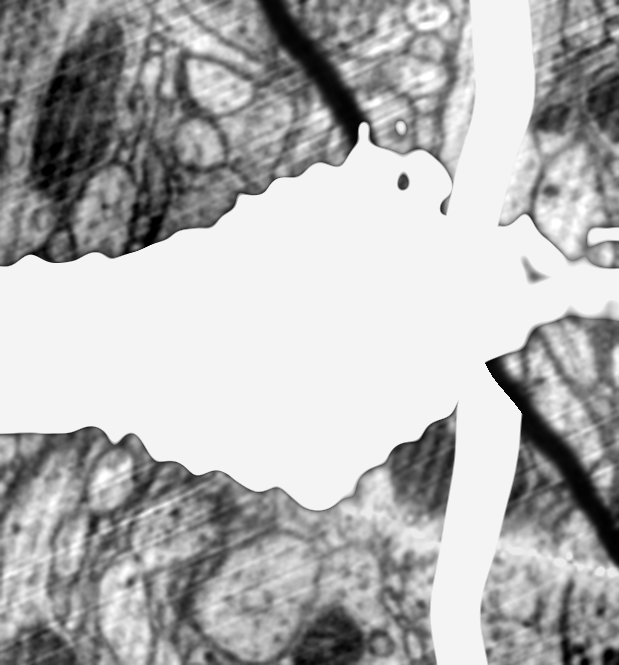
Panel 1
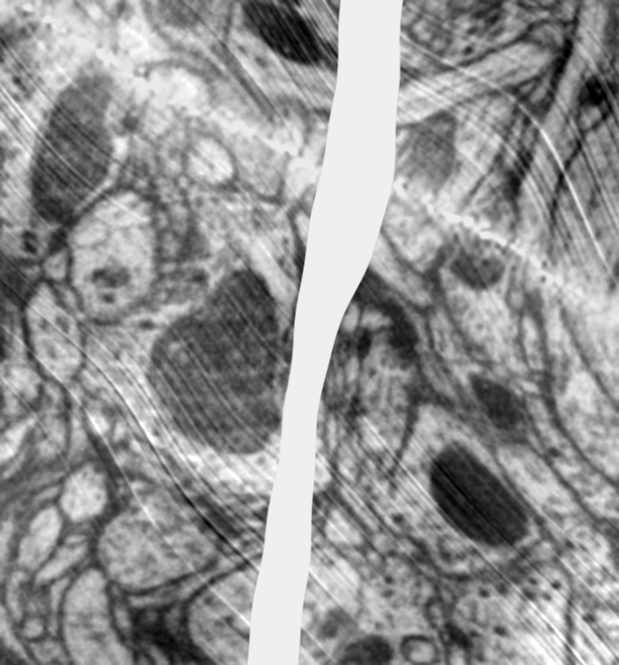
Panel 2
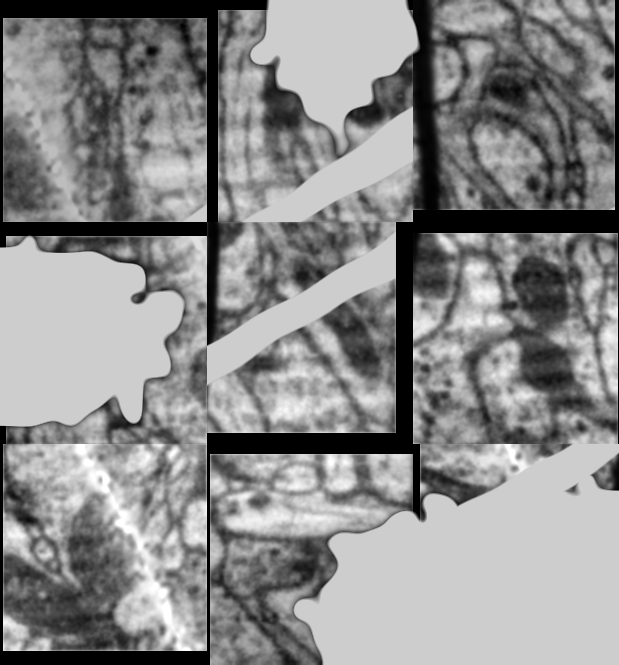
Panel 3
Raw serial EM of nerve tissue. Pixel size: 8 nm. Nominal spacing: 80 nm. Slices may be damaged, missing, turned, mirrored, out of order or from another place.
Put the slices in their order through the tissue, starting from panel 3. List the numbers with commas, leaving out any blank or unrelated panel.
3, 1, 2

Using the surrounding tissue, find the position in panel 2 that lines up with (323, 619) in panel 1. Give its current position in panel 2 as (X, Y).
(359, 628)

